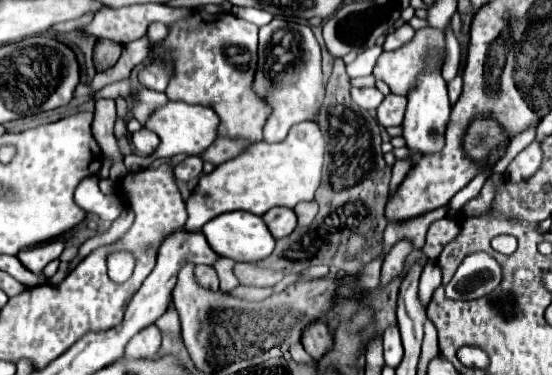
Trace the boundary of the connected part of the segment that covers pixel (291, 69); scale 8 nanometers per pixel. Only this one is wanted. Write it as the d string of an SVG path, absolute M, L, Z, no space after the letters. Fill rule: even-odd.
M278 16L270 24L260 28L258 68L254 74L252 90L272 108L264 124L266 142L282 142L294 124L318 118L326 96L326 86L322 74L320 46L308 26L288 22Z

